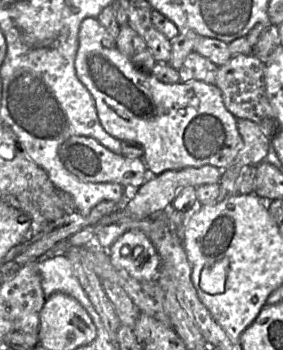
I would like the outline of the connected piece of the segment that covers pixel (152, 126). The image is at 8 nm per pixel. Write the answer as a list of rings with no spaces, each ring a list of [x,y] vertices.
[[[85,18],[79,29],[75,70],[78,79],[92,95],[98,118],[104,130],[120,141],[138,142],[144,149],[147,167],[159,175],[169,170],[188,167],[228,167],[243,147],[238,132],[237,118],[229,112],[223,102],[221,90],[215,84],[198,80],[165,84],[151,73],[144,72],[132,64],[117,48],[115,40],[97,18]]]

